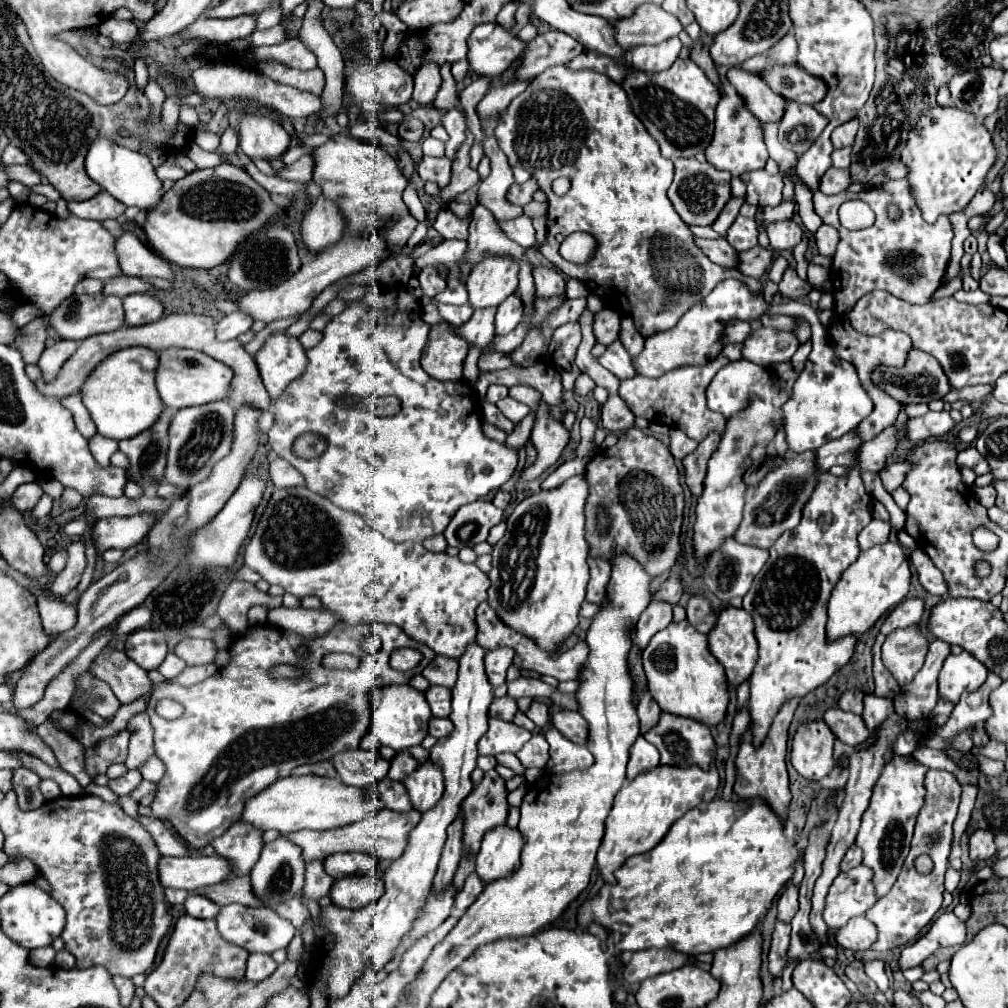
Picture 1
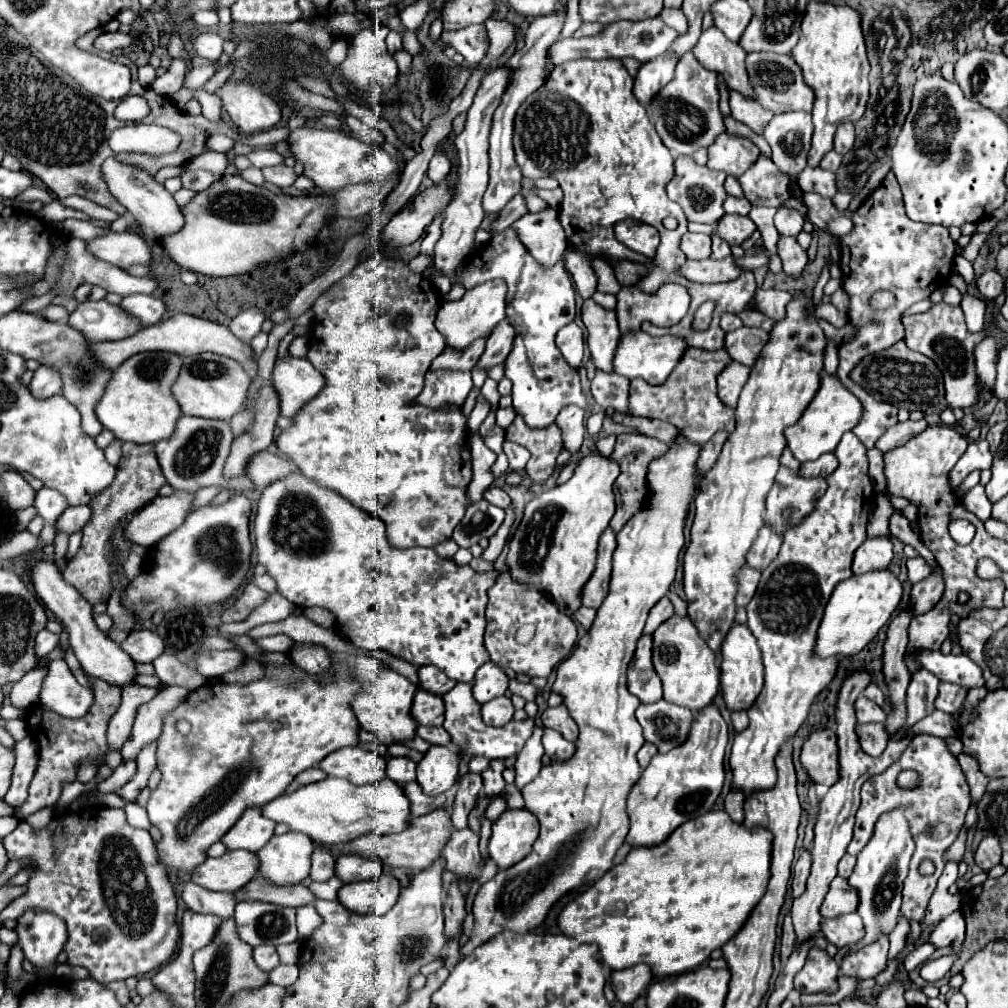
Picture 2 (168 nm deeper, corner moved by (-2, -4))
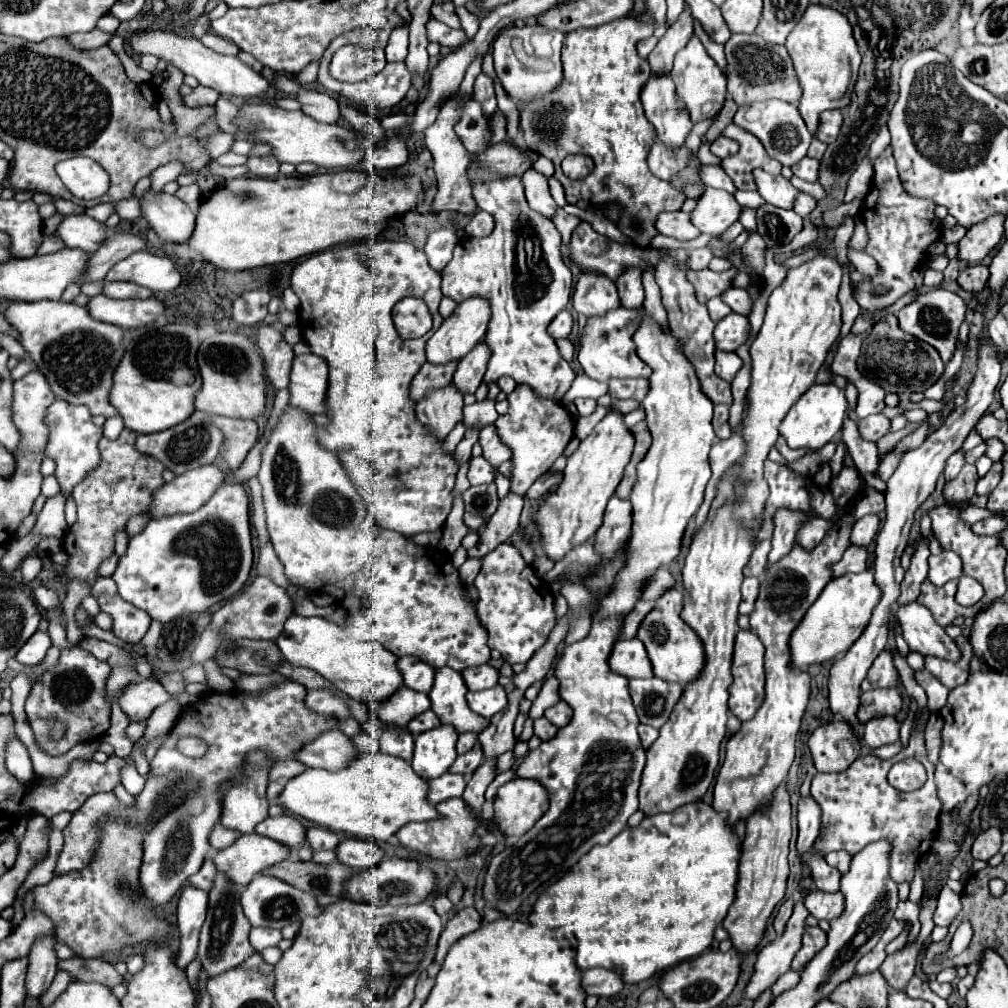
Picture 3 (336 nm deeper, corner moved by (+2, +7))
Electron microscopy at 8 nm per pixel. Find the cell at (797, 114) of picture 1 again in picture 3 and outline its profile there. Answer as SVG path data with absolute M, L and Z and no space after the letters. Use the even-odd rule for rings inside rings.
M766 101L766 103L754 103L754 105L746 105L746 107L738 107L738 111L734 115L734 123L738 127L754 133L762 141L768 155L786 167L792 167L802 157L806 157L808 145L812 141L812 135L808 133L806 123L804 123L798 107L792 103Z

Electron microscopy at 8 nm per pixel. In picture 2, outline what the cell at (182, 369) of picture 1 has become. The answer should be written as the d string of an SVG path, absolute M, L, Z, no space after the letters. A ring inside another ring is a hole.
M202 352L184 360L180 378L174 384L174 396L182 408L182 414L212 418L212 420L230 420L236 412L244 408L246 392L250 386L248 372L234 358L226 358L214 352Z

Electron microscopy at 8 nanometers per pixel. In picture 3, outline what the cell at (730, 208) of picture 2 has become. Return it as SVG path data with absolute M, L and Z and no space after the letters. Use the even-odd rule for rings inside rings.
M704 167L702 181L704 181L704 185L708 185L708 187L728 191L730 195L734 195L734 193L736 193L734 183L730 183L730 177L722 171L722 167Z

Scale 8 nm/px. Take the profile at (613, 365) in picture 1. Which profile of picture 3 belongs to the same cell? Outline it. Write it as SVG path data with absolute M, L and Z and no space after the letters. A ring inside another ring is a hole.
M580 275L574 291L574 309L586 317L604 317L620 305L616 285L598 275Z

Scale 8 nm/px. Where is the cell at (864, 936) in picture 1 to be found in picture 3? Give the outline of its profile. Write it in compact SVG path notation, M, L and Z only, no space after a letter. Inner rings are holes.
M810 891L804 899L806 909L820 921L834 921L844 913L844 895L838 891L834 895L826 895L822 891Z

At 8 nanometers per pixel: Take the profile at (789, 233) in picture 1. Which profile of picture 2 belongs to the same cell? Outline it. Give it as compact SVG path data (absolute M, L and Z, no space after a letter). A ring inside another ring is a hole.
M780 206L774 216L774 224L782 236L798 236L798 232L802 230L804 218L802 218L800 210Z

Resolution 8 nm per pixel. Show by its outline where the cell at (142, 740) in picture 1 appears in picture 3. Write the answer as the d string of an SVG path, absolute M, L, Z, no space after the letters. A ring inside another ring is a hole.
M144 679L140 683L128 685L124 695L120 697L120 707L122 711L128 715L128 719L134 721L146 721L150 717L150 713L166 703L170 699L170 695L166 693L166 689L152 679Z

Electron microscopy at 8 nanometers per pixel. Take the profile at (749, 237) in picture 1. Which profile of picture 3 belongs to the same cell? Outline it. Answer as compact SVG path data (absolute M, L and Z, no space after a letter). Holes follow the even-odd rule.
M706 187L702 199L698 199L698 205L690 217L694 227L698 227L702 233L722 235L728 227L738 221L740 213L742 207L730 193Z

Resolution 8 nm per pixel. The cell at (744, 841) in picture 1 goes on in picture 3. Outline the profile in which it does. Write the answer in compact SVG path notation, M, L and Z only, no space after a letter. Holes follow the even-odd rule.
M696 801L674 813L644 817L636 829L626 827L608 845L594 847L540 895L530 921L542 917L546 927L572 925L578 939L576 963L582 971L606 967L620 973L624 983L640 983L710 947L716 927L722 925L734 903L740 857L740 839L728 825L726 815L704 801Z

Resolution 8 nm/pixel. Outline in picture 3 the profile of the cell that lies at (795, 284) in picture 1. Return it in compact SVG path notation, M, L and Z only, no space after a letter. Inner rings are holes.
M764 205L758 211L758 233L764 237L768 247L788 245L802 229L802 217L794 211L782 211L778 207Z

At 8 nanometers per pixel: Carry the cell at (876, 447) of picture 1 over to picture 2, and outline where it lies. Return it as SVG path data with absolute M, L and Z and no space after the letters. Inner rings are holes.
M854 432L842 436L836 456L838 456L840 466L836 468L834 474L830 474L826 478L826 482L828 482L826 494L816 502L816 508L812 514L808 514L798 526L792 526L786 532L778 556L762 572L762 580L756 590L756 596L746 606L748 628L758 640L758 646L762 650L764 670L766 670L764 690L758 696L758 700L754 702L754 706L748 710L750 726L744 732L736 734L734 744L732 744L732 754L730 754L730 768L734 774L732 790L742 790L746 796L752 792L774 788L774 784L776 784L774 758L778 756L780 748L786 742L794 740L798 728L802 726L802 722L808 716L810 704L824 690L824 686L830 684L830 680L834 678L836 668L838 668L838 658L826 658L826 660L814 658L816 630L820 626L826 602L830 600L830 594L836 588L836 584L852 576L852 570L850 570L852 556L854 556L856 548L866 540L866 522L868 522L876 492L874 492L872 480L868 476L866 448L862 446L862 442L856 438Z

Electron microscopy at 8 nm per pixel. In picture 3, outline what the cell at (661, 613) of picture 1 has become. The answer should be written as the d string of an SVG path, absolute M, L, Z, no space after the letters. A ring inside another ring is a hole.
M638 637L618 641L610 655L610 669L626 679L652 679L654 671Z

